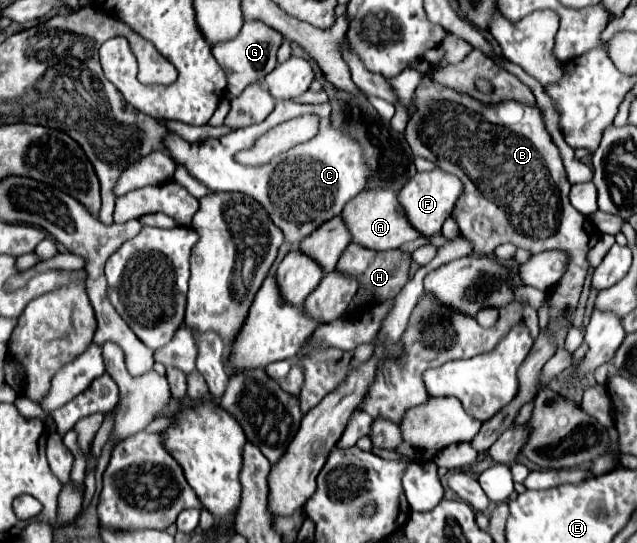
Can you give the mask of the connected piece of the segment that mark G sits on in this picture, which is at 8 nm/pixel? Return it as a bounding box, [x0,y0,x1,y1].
[213,22,283,98]

